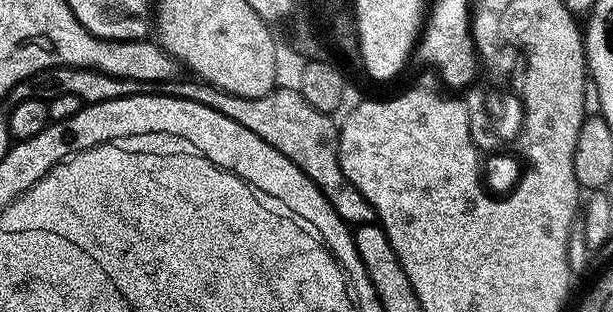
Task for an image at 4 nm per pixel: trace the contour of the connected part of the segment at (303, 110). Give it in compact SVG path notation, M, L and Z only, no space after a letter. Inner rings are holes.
M178 77L168 83L168 94L187 101L199 101L199 105L207 105L207 109L215 109L215 113L231 117L231 121L243 125L243 129L251 129L251 133L255 133L255 137L263 137L267 145L275 145L275 149L279 149L287 161L299 165L299 169L311 177L313 184L321 190L323 197L327 197L327 201L331 201L331 209L339 213L344 223L360 225L376 220L377 214L367 197L355 189L355 185L344 176L343 169L340 168L337 148L339 127L335 121L333 124L334 116L315 109L303 99L296 86L277 85L263 97L239 97L196 78L185 78Z

